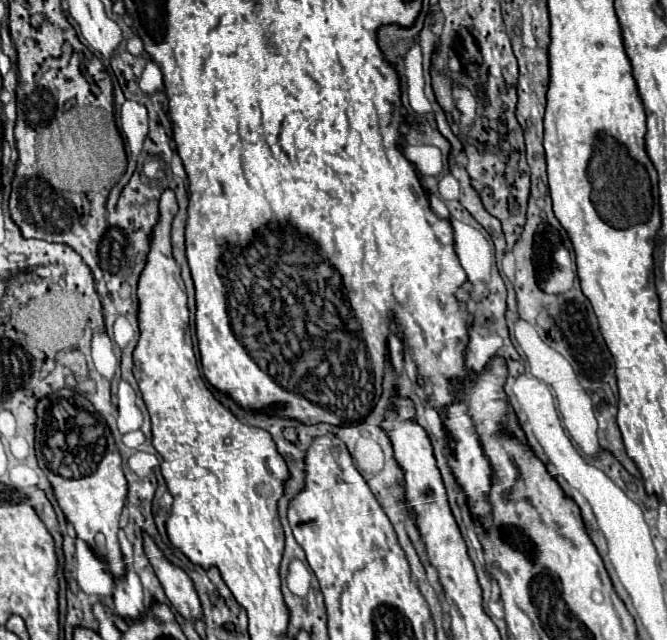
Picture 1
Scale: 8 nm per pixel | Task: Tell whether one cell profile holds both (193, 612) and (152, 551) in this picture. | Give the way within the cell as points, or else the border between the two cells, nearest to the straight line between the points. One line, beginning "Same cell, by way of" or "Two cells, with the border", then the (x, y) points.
Same cell, by way of (194, 612), (191, 600), (179, 597)

